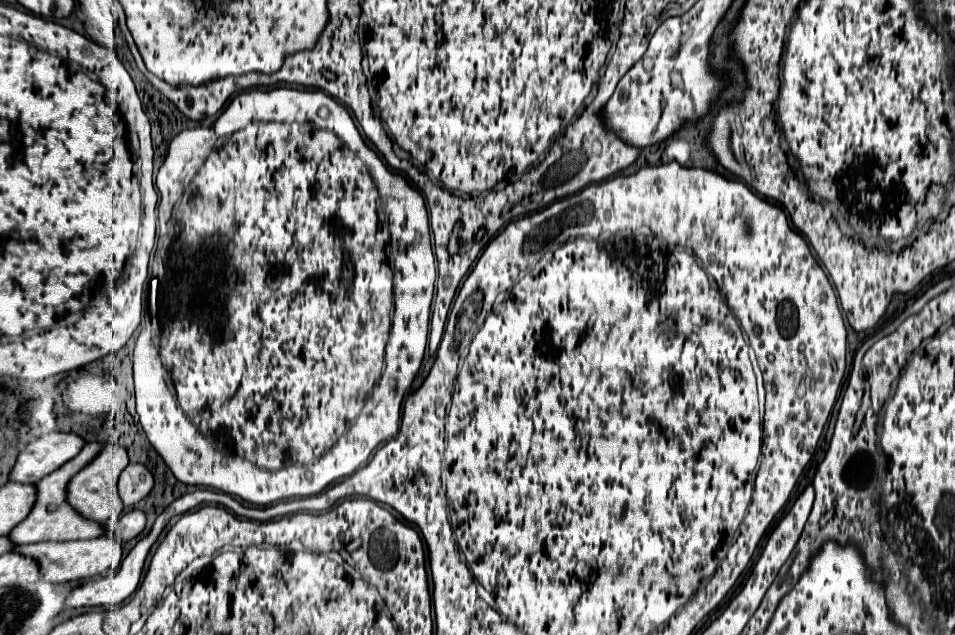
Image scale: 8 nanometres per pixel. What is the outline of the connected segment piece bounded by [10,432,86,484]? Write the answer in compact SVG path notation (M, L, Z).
M52 432L30 442L16 458L10 472L10 480L20 484L36 484L68 460L72 460L84 448L84 440L76 434Z

